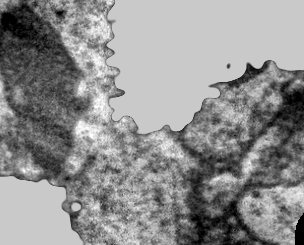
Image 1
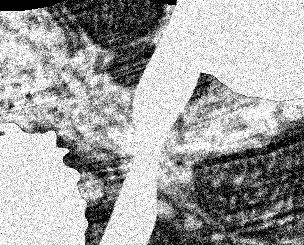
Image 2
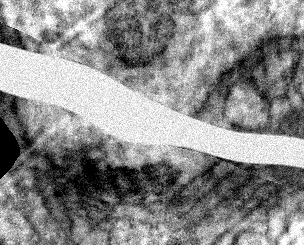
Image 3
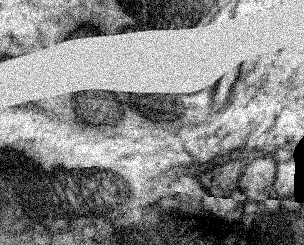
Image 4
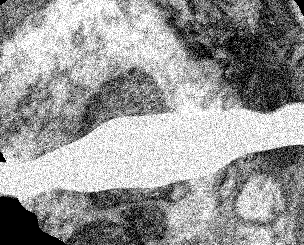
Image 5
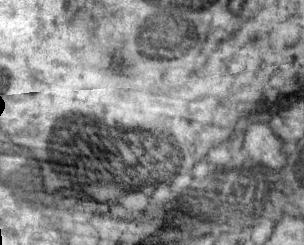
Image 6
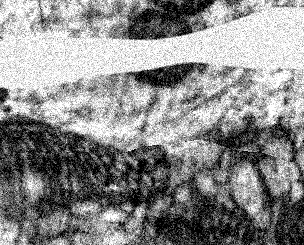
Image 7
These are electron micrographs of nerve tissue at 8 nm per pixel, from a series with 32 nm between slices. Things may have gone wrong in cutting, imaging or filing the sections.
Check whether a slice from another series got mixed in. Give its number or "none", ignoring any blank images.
1

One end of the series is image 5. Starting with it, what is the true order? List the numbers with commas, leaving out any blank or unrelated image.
5, 3, 4, 6, 7, 2

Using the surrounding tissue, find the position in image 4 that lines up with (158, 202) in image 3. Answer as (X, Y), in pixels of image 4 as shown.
(100, 226)

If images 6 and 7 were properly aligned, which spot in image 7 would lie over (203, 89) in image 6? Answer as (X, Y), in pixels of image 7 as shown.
(158, 116)

